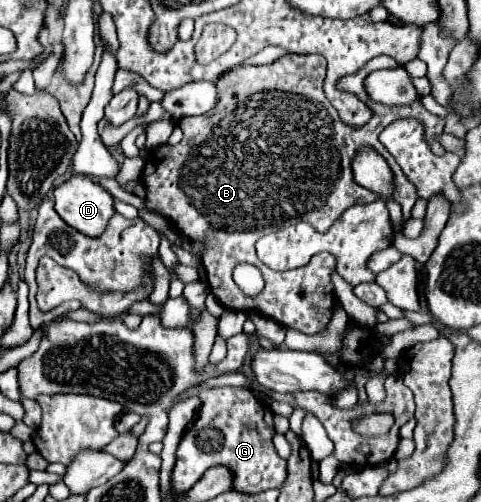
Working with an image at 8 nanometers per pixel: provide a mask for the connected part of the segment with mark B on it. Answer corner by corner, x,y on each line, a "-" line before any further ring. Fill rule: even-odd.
286,55
270,65
246,65
232,69
230,73
220,75
216,81
218,89
218,103
210,115
196,115
196,117
184,117
184,139
170,147
162,145
154,151
148,153
146,165
144,165
144,185
148,191
148,207
154,207
160,211
164,217
170,217
174,227
182,231
186,237
202,237
204,241
210,243
208,253
204,255
204,269
208,277
210,291
216,295
216,299
226,307
226,309
236,309
236,311
258,311
274,321
278,321
284,327
298,329
306,335
314,335
322,331
334,309
334,285
330,281
330,275
336,267
334,255
326,252
315,254
308,265
294,269
294,271
266,271
266,265
256,257
254,243
266,233
272,231
280,225
290,225
290,223
300,223
306,221
314,225
320,231
328,231
332,223
352,205
360,203
370,203
378,199
374,193
366,191
364,187
354,183
354,177
350,173
350,163
352,157
358,153
362,147
370,147
376,153
380,153
396,179
398,185
398,201
402,203
402,214
404,222
410,219
410,209
414,207
418,193
416,187
406,179
394,157
386,151
386,147
378,141
378,133
390,125
394,119
400,117
420,117
420,121
426,127
426,139
436,155
444,155
446,149
440,145
438,137
444,129
444,119
428,113
422,105
422,101
414,101
406,107
382,107
380,103
374,103
368,93
364,91
364,79
376,69
386,69
386,67
396,67
398,63
386,55
376,57
374,61
366,63
360,71
354,75
346,77
344,91
354,93
360,101
370,103
374,117
368,125
362,129
352,129
344,125
336,113
336,109
330,105
330,101
324,95
322,81
326,73
326,59
322,55
-
238,263
254,263
266,281
264,291
252,299
242,293
242,289
234,283
232,271

